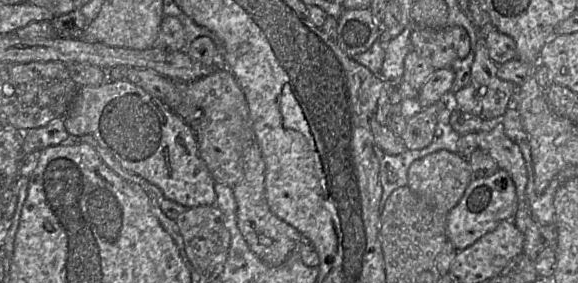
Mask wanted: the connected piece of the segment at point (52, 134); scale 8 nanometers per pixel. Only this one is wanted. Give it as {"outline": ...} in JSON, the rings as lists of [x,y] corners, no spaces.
{"outline":[[[63,118],[54,119],[43,127],[19,131],[23,137],[22,150],[25,154],[59,145],[70,136],[64,127]]]}

